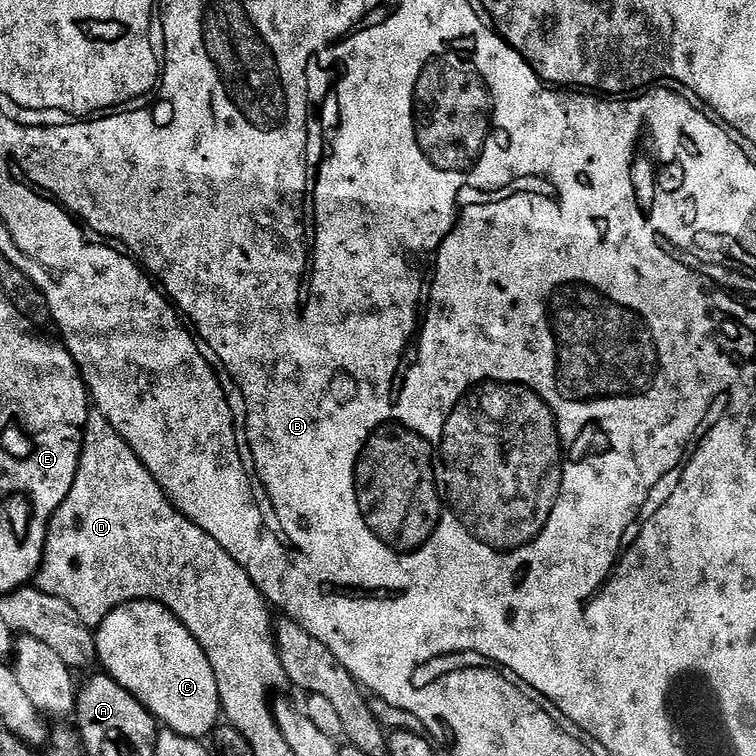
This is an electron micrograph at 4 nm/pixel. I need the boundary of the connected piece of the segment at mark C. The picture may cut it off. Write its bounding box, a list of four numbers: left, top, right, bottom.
[94,600,222,741]

